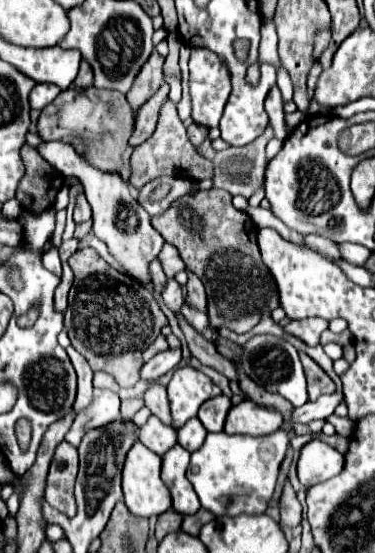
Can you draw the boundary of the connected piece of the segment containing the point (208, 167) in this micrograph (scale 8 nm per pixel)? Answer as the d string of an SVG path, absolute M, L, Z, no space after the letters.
M167 97L161 105L159 111L159 123L155 133L151 135L151 139L147 139L145 143L141 143L139 147L133 149L131 155L131 185L141 189L145 183L153 181L155 177L161 175L177 175L181 173L181 177L185 179L195 179L195 181L203 181L213 177L213 163L209 163L209 159L205 159L203 155L197 153L197 149L191 145L187 131L183 127L183 123L177 117L177 109L173 105L173 101Z

